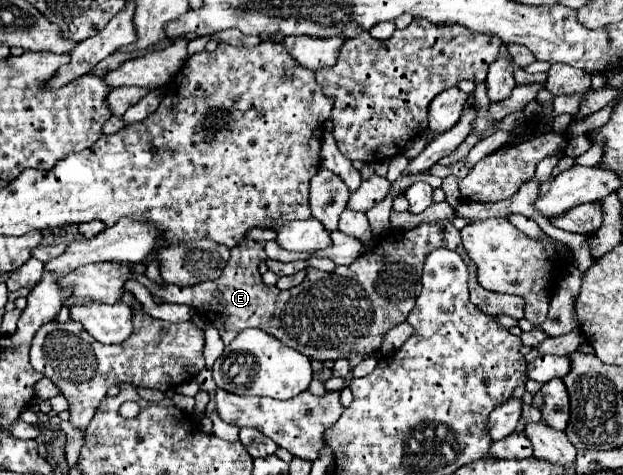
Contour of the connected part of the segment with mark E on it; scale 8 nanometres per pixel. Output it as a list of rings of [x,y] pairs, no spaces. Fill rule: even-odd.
[[[445,219],[445,221],[421,223],[409,231],[395,231],[395,233],[387,235],[385,239],[381,239],[379,247],[373,249],[369,255],[361,255],[357,261],[353,261],[347,267],[345,265],[335,267],[335,271],[331,271],[331,273],[307,267],[305,281],[301,285],[289,289],[289,291],[279,291],[277,287],[269,287],[263,283],[261,273],[259,273],[257,263],[255,263],[255,253],[265,253],[265,243],[251,241],[251,239],[243,239],[239,245],[235,245],[231,249],[231,259],[227,261],[223,275],[215,281],[203,281],[203,283],[197,283],[193,287],[167,285],[161,289],[149,281],[145,274],[133,273],[131,279],[145,285],[153,297],[161,297],[167,303],[189,305],[195,311],[205,313],[207,319],[217,327],[223,343],[229,343],[231,339],[237,337],[237,333],[241,333],[247,327],[257,327],[257,329],[271,333],[281,343],[297,349],[299,353],[303,353],[307,357],[315,357],[321,361],[325,361],[325,359],[333,361],[337,357],[345,357],[345,353],[349,353],[347,349],[351,349],[357,355],[371,355],[371,353],[379,351],[383,335],[391,327],[403,323],[407,319],[409,311],[413,309],[415,299],[417,299],[419,289],[421,289],[421,261],[437,247],[449,247],[451,251],[461,253],[461,257],[465,259],[461,235],[453,227],[453,223]]]

